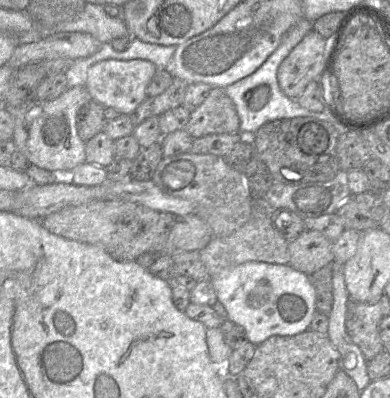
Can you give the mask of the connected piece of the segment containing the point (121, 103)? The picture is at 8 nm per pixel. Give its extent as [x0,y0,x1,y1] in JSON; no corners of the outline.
[85,60,156,115]

